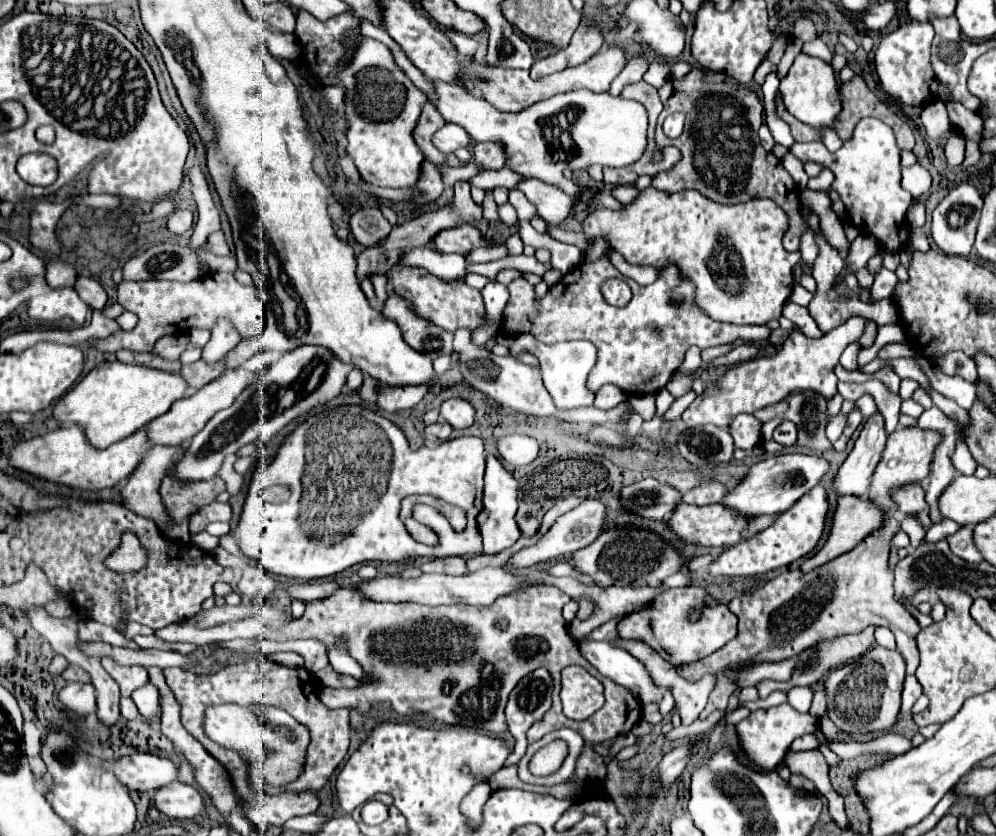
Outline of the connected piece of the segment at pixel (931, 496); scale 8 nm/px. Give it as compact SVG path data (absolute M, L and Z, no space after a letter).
M950 431L950 433L944 433L944 443L940 443L940 447L934 453L930 481L926 487L926 501L930 505L932 523L944 521L944 515L940 515L940 509L938 509L938 499L946 491L946 485L950 485L950 481L958 477L958 471L952 465L952 455L950 455L954 453L954 447L956 447L956 433Z

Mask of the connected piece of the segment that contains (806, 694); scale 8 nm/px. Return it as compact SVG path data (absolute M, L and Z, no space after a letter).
M792 687L788 691L788 703L798 711L798 713L808 713L810 703L812 703L814 691L810 687Z

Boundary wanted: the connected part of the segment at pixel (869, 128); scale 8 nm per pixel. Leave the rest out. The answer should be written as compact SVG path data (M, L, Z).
M862 119L856 129L854 129L854 135L850 141L846 141L836 153L828 153L826 147L822 143L794 143L790 147L790 151L800 159L800 161L818 161L826 167L832 169L834 173L834 183L832 183L832 189L840 195L840 199L844 201L846 205L846 211L848 211L848 217L850 221L860 227L864 227L866 233L874 235L880 243L880 247L888 249L888 251L898 251L906 245L908 241L908 225L906 225L906 209L910 207L910 201L912 201L912 195L908 191L904 191L900 187L900 149L896 145L896 139L894 139L894 133L892 129L878 121L878 119Z

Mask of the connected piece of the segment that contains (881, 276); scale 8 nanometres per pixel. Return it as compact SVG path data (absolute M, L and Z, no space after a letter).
M882 267L876 277L874 277L874 283L872 283L872 299L878 301L878 299L890 299L892 297L892 291L894 291L894 285L896 285L898 277L894 271L888 271L886 267Z

